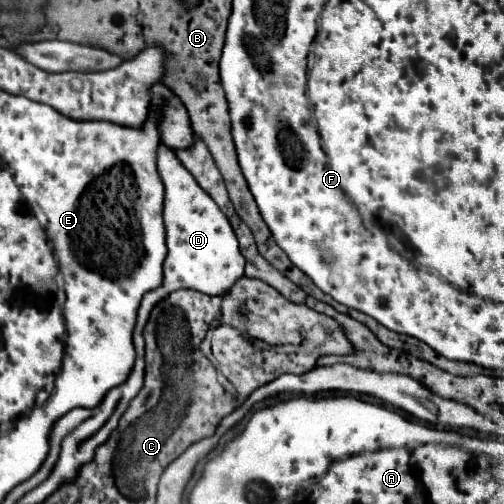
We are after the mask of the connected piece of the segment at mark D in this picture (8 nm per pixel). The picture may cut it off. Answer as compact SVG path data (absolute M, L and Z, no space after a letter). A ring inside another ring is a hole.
M158 145L156 151L156 167L164 185L164 227L166 227L166 259L164 259L164 281L160 289L152 289L152 293L144 295L144 301L138 309L136 329L134 329L134 345L136 345L136 363L132 367L132 373L128 375L128 381L124 385L118 385L116 389L110 389L104 395L104 401L100 401L100 411L112 409L110 417L104 425L110 425L116 429L118 417L128 407L128 401L140 391L142 377L144 377L144 339L142 329L148 321L148 315L152 307L164 299L168 293L176 289L196 289L208 295L222 295L230 289L230 285L244 275L244 257L240 257L236 235L230 227L230 221L224 217L224 213L214 205L212 197L208 197L200 185L196 185L196 179L176 161L176 153L168 149L166 145Z

